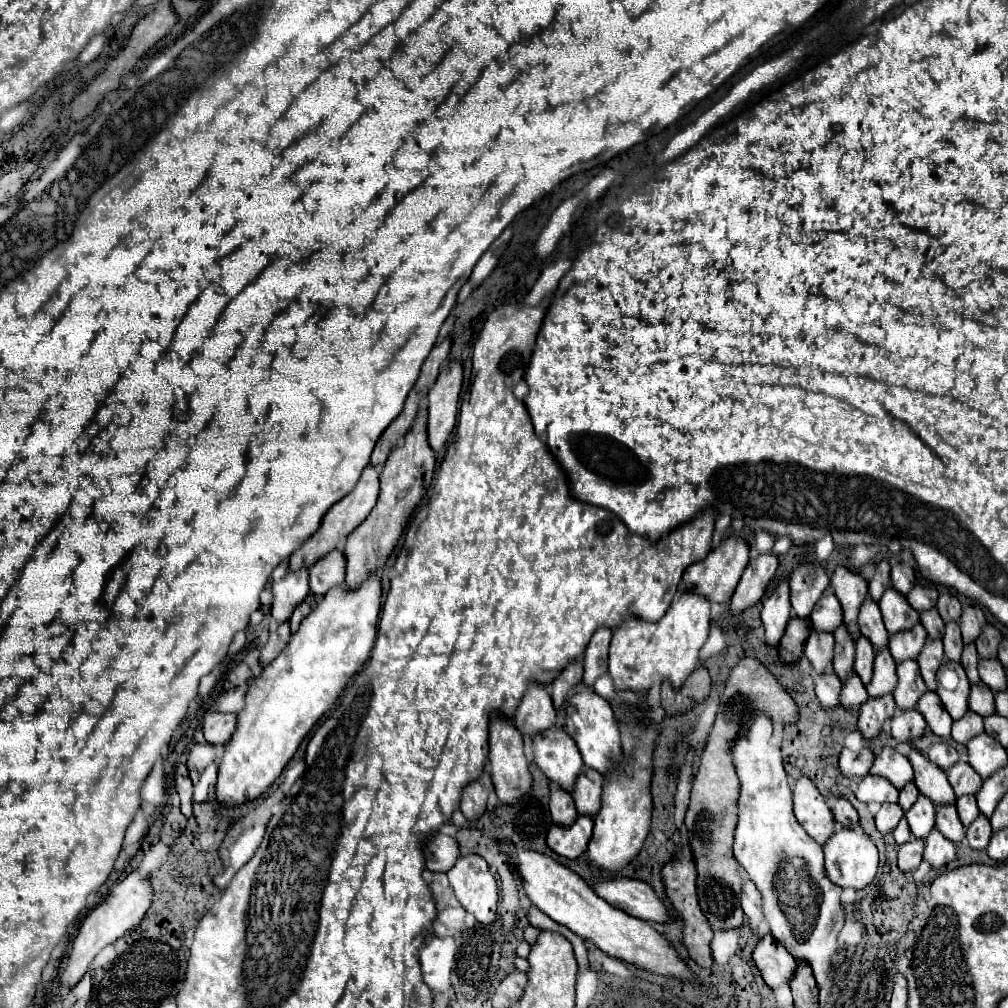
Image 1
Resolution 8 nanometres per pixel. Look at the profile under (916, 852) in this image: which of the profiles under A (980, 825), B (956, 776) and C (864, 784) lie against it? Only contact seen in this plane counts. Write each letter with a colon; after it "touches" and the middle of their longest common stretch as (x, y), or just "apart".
A: apart
B: apart
C: apart

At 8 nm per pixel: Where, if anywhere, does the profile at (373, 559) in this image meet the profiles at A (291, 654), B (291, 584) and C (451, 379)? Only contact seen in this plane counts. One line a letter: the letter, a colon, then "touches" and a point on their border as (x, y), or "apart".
A: touches (360, 582)
B: apart
C: touches (427, 430)

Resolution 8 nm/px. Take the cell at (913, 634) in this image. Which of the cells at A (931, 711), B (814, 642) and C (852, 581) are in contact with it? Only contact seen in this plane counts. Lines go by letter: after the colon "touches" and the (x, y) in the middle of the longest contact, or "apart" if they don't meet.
A: apart
B: apart
C: apart

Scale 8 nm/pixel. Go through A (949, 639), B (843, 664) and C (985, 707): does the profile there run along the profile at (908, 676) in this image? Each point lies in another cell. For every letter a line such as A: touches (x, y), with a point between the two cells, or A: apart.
A: apart
B: apart
C: apart

